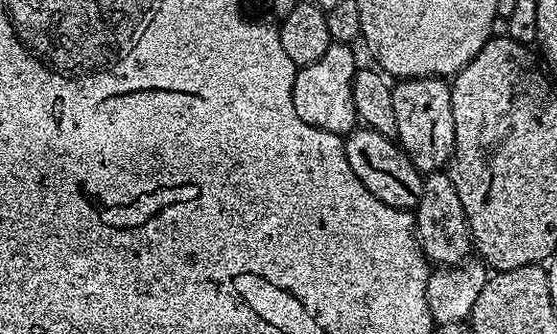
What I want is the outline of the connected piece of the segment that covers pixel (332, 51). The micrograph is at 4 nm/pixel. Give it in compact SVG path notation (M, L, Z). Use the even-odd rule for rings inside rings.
M332 42L319 61L311 61L311 65L298 70L291 101L295 101L295 113L299 113L307 125L342 137L358 126L355 101L351 101L351 81L359 66L359 60L353 56L353 49L348 43Z

